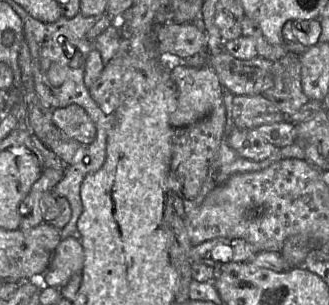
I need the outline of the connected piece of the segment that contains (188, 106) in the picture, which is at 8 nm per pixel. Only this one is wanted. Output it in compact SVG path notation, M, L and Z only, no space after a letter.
M170 61L168 71L177 90L177 106L169 116L169 123L173 128L184 127L206 117L211 112L215 102L222 98L222 85L211 67L193 67Z

